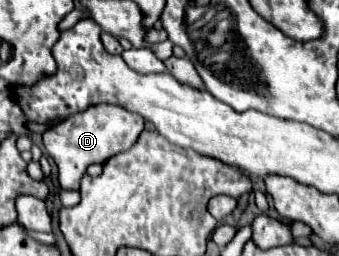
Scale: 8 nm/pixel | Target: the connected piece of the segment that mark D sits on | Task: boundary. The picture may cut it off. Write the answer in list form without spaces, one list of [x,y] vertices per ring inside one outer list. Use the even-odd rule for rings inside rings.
[[[93,105],[67,119],[67,129],[55,125],[43,133],[43,145],[59,169],[59,185],[65,190],[79,190],[81,177],[91,163],[105,163],[119,151],[129,149],[143,131],[143,117],[117,105]]]

